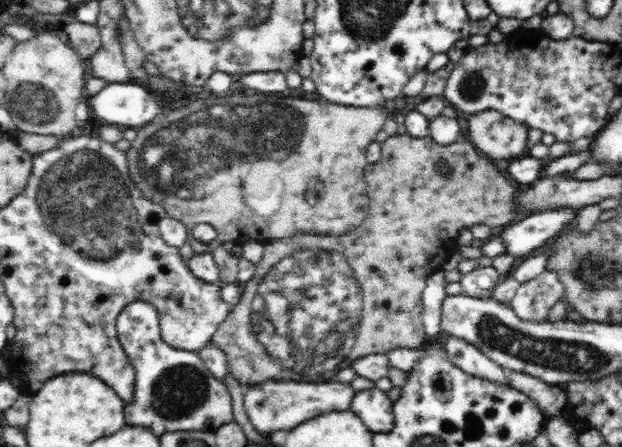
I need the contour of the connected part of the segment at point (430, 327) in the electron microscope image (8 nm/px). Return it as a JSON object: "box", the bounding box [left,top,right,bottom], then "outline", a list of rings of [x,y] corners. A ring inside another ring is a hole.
{"box":[421,269,448,338],"outline":[[[441,269],[434,271],[427,279],[426,288],[423,291],[421,318],[430,338],[440,337],[442,333],[442,306],[444,306],[444,299],[448,296],[446,286],[445,274]]]}

